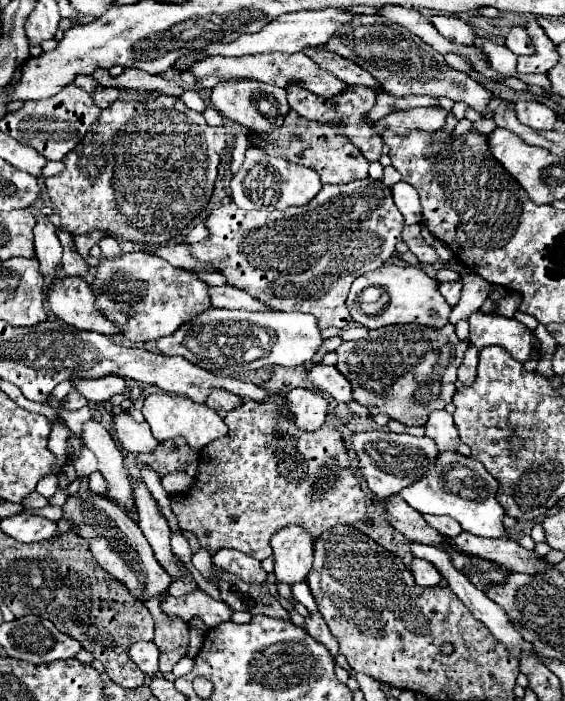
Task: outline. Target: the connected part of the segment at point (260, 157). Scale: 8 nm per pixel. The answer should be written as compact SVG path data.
M251 146L245 152L245 160L243 160L239 172L231 178L231 192L233 192L231 196L233 196L235 204L239 204L241 208L247 208L247 210L265 208L265 206L285 210L289 206L307 204L311 198L317 196L321 186L323 184L319 180L319 174L313 172L311 168L299 166L299 164L285 160L285 158L271 156L263 148Z

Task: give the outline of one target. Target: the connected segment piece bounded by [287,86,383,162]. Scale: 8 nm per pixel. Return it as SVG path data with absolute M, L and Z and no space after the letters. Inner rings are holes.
M289 86L287 88L287 100L289 100L289 106L299 116L337 128L337 134L347 136L351 140L351 144L355 144L369 162L375 162L381 158L381 148L383 148L381 136L375 134L375 130L371 130L371 124L363 122L363 114L375 106L375 90L365 88L365 86L349 86L343 94L339 94L339 98L323 100L323 98L311 94L299 86Z

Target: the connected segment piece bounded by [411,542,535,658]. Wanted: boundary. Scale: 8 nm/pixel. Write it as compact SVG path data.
M411 542L411 554L413 554L415 558L423 558L423 560L431 562L431 564L439 570L441 578L449 584L449 588L457 594L457 598L475 614L475 618L479 618L479 620L491 630L491 634L493 634L499 642L503 642L503 644L507 646L507 650L511 650L511 654L515 654L515 656L519 658L519 648L525 650L525 652L535 654L535 650L531 650L531 646L527 646L527 642L523 642L523 638L519 638L519 632L511 626L511 622L509 622L505 610L501 610L501 606L497 606L495 602L491 602L491 600L485 596L483 590L479 590L477 586L473 586L473 584L469 582L469 578L467 578L461 570L457 570L457 568L453 566L451 556L449 556L445 550L439 550L439 548L433 548L433 546L425 546L425 544L419 544L419 542Z

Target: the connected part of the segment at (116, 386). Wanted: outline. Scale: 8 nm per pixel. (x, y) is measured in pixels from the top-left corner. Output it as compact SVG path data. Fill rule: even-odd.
M107 374L107 376L101 376L97 380L79 378L79 380L73 380L73 386L89 402L105 402L113 394L121 394L127 388L125 380L121 376L115 376L115 374Z

